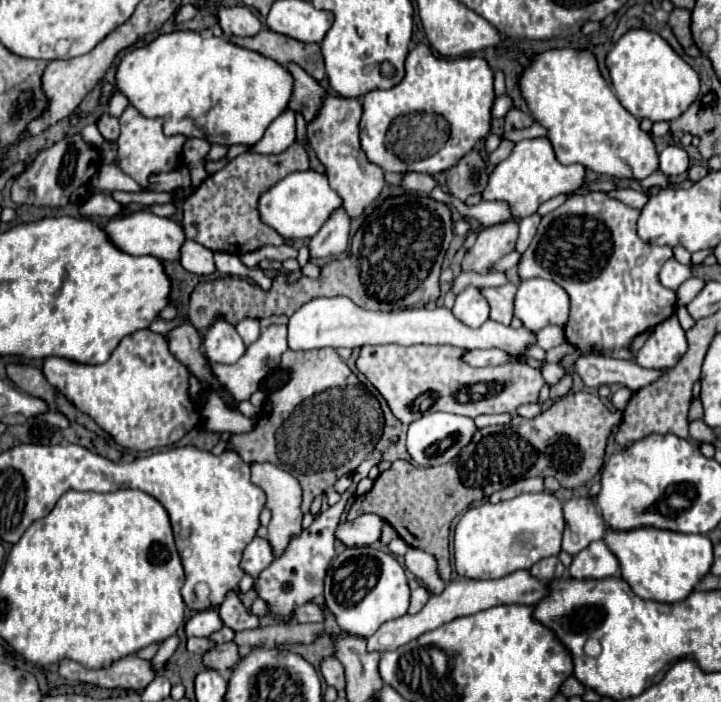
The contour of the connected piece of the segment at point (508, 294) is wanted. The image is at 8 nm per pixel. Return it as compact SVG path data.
M506 283L502 287L490 287L490 289L480 289L482 295L490 303L490 319L510 325L514 317L514 295L516 295L516 285Z

